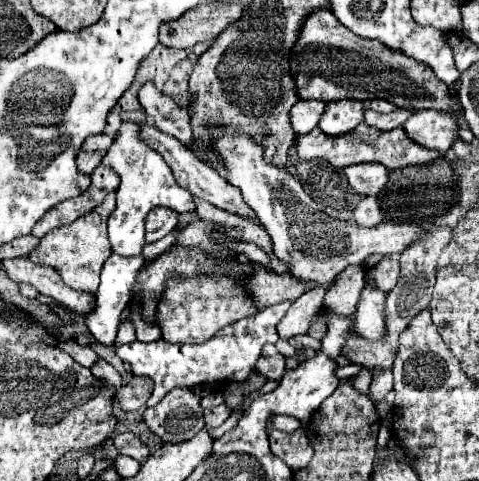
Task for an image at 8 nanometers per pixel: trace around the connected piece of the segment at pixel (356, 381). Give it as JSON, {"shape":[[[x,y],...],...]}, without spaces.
{"shape":[[[362,369],[358,374],[352,376],[349,379],[359,392],[368,395],[368,390],[372,379],[372,374],[368,369]]]}

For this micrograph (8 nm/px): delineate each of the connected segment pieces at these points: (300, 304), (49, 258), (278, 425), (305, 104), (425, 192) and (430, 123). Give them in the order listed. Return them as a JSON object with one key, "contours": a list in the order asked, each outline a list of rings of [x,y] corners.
{"contours":[[[[312,288],[306,294],[302,294],[296,302],[292,302],[288,314],[280,320],[276,326],[278,336],[288,340],[298,334],[306,334],[308,326],[312,324],[314,310],[322,308],[322,298],[326,294],[326,288]]],[[[108,194],[106,202],[102,202],[102,206],[96,206],[92,212],[84,214],[82,218],[78,218],[78,222],[72,222],[70,226],[52,230],[50,234],[46,234],[40,244],[36,246],[36,250],[30,252],[30,260],[34,264],[42,264],[42,266],[50,266],[54,268],[66,286],[70,286],[72,290],[80,290],[80,292],[90,292],[94,294],[94,290],[98,290],[100,286],[100,272],[102,266],[106,262],[106,258],[112,254],[110,252],[110,242],[106,236],[106,222],[108,216],[112,214],[116,206],[116,194]]],[[[272,416],[272,420],[268,420],[268,424],[266,424],[268,432],[272,432],[272,430],[294,432],[298,428],[300,428],[300,422],[296,418],[290,418],[290,416]]],[[[300,100],[290,108],[290,124],[296,134],[308,134],[318,126],[318,118],[324,110],[324,102]]],[[[440,156],[426,164],[392,170],[388,176],[390,176],[390,180],[378,196],[386,220],[406,222],[406,224],[434,222],[438,216],[446,214],[452,206],[458,204],[460,186],[458,186],[458,178],[454,174],[452,162],[446,156]]],[[[420,110],[414,112],[402,128],[412,142],[418,142],[428,150],[446,152],[458,136],[460,124],[450,114],[436,114],[436,110]]]]}

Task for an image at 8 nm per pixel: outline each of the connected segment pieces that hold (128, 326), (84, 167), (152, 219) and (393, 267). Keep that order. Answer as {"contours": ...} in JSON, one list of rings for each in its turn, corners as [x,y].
{"contours":[[[[124,320],[120,324],[120,330],[118,330],[118,336],[116,336],[116,342],[118,344],[128,344],[128,342],[134,342],[136,340],[136,330],[134,330],[134,324],[130,320]]],[[[96,134],[86,138],[86,142],[82,144],[80,152],[78,152],[78,170],[82,170],[84,174],[90,174],[104,158],[104,154],[108,152],[108,148],[112,146],[114,138],[108,134]]],[[[158,206],[146,218],[146,242],[156,242],[170,234],[178,224],[178,212]]],[[[398,256],[394,258],[384,258],[382,262],[378,262],[372,270],[370,270],[370,276],[374,278],[376,286],[382,288],[382,290],[392,290],[398,282],[398,276],[400,276],[400,262],[398,262]]]]}

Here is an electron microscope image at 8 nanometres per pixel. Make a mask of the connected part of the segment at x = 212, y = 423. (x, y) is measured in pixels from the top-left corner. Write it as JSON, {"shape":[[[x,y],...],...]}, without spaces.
{"shape":[[[226,404],[204,410],[204,422],[208,428],[218,428],[228,416],[230,416],[230,408]]]}

